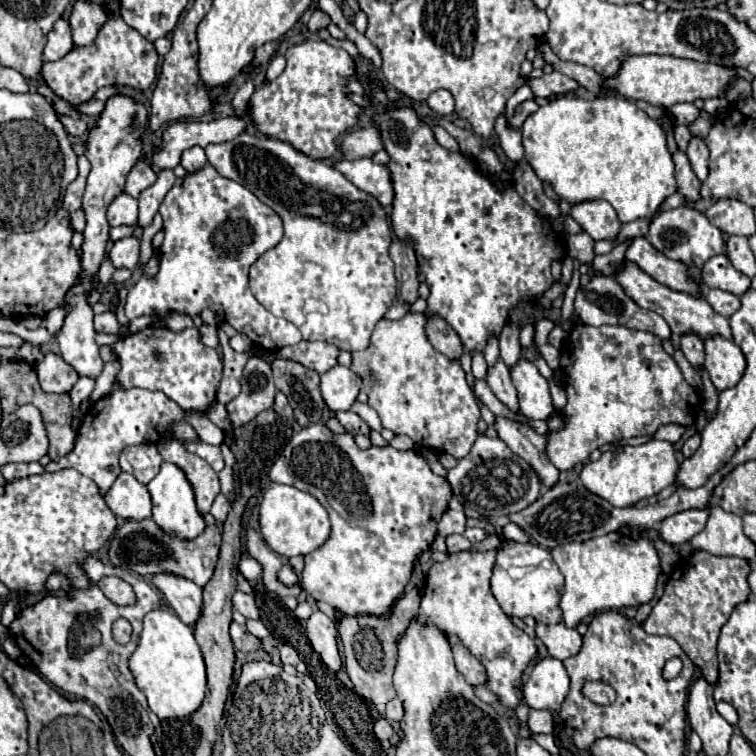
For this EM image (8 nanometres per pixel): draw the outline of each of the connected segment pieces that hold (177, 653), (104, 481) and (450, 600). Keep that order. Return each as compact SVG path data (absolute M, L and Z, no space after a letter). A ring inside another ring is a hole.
M152 610L144 616L144 630L138 646L128 660L136 686L144 692L150 710L158 718L190 716L204 700L206 668L192 628L170 610Z
M114 384L112 392L108 396L104 396L102 400L98 400L86 412L84 422L78 430L74 448L60 460L50 462L46 466L46 472L74 468L80 474L84 474L86 478L90 478L100 488L100 494L104 496L108 492L108 488L114 484L116 476L120 474L120 466L118 466L120 452L126 446L158 442L162 438L170 438L168 424L178 422L178 420L188 420L196 432L206 432L206 444L220 446L224 442L224 432L216 424L212 424L206 414L184 412L178 404L168 400L162 392L152 392L152 390L142 390L142 388L122 390L118 384Z
M488 550L488 552L460 552L448 555L443 562L434 563L428 572L428 582L426 582L426 590L422 596L422 604L418 610L418 618L422 620L430 620L432 624L436 624L444 634L456 634L464 646L468 646L468 650L484 664L486 668L486 688L492 690L498 698L500 704L514 710L516 706L524 704L524 694L522 694L522 674L528 668L528 664L540 654L544 652L544 644L542 640L538 640L538 636L530 638L524 630L516 628L510 618L502 612L502 608L498 606L492 590L490 590L490 576L492 576L492 568L496 562L496 550Z

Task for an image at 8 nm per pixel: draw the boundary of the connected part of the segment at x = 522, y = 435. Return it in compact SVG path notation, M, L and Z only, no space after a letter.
M496 416L492 428L496 430L498 438L502 438L510 450L524 458L540 476L544 486L554 486L558 482L558 468L548 460L546 456L546 438L536 434L532 428L528 428L522 422L516 420L508 420L504 416Z

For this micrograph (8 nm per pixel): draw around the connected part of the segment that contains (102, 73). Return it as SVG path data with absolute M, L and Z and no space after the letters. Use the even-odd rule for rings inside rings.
M112 16L100 30L98 38L90 46L74 46L64 58L46 62L42 66L42 78L56 96L66 100L72 108L94 100L94 94L104 86L132 86L146 90L156 80L158 52L152 42L130 28L120 16Z

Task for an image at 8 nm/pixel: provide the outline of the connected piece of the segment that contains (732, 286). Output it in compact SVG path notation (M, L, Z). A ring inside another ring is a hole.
M718 254L718 256L710 258L704 264L702 276L704 276L704 284L708 288L720 288L720 290L726 290L736 296L742 296L750 288L750 278L744 276L742 272L738 272L730 264L726 254Z

